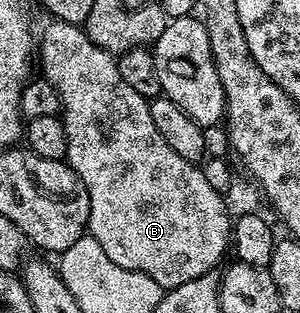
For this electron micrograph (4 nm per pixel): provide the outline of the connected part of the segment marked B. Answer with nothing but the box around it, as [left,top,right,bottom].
[37,19,233,291]

